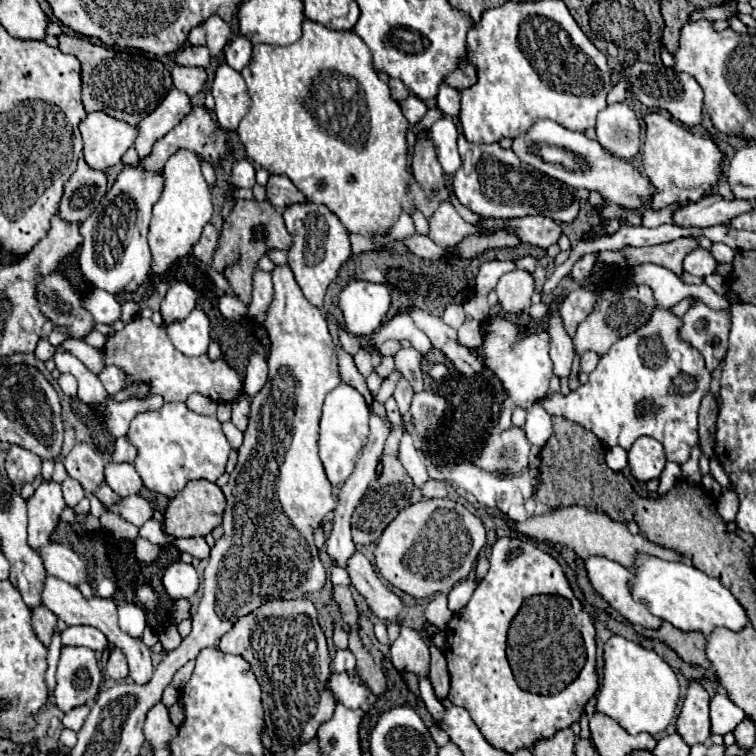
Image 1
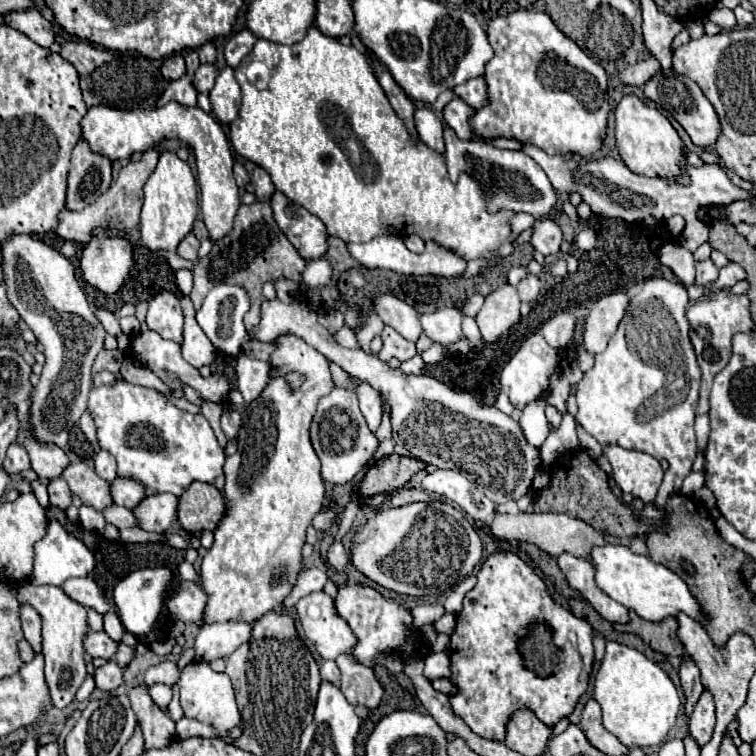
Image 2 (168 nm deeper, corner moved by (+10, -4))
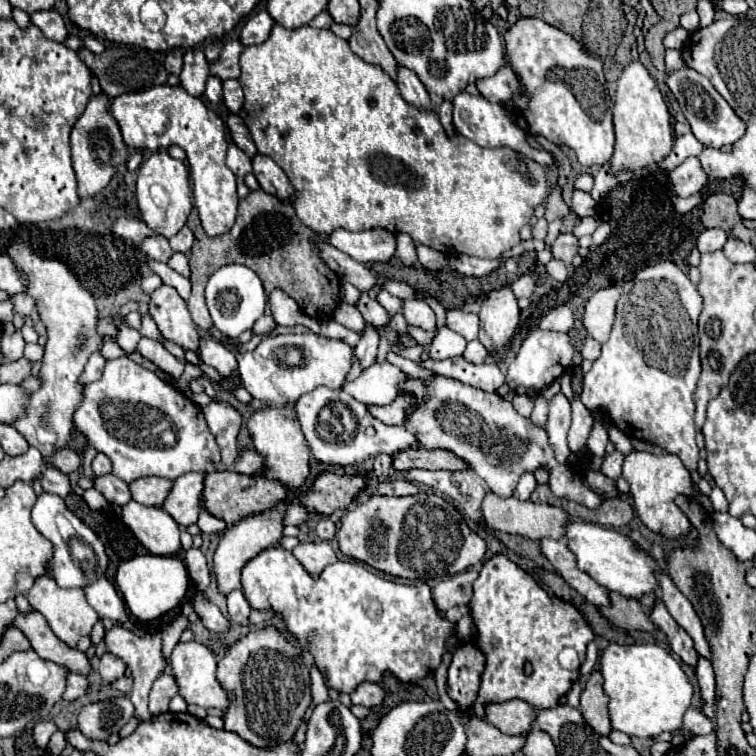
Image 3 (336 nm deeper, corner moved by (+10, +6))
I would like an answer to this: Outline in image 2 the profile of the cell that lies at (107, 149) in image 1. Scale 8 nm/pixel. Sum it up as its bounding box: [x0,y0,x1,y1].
[82,102,240,242]

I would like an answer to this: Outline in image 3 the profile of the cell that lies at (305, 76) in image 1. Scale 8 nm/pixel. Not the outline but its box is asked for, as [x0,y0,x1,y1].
[238,24,548,258]

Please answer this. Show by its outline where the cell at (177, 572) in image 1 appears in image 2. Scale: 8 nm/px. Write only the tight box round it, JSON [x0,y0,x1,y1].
[166,580,206,626]

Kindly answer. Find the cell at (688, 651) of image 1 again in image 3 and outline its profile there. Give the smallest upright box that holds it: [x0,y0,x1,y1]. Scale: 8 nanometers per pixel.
[600,592,658,632]

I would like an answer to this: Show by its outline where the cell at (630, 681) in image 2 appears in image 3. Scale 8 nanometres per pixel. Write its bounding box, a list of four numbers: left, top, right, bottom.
[600,642,692,738]

